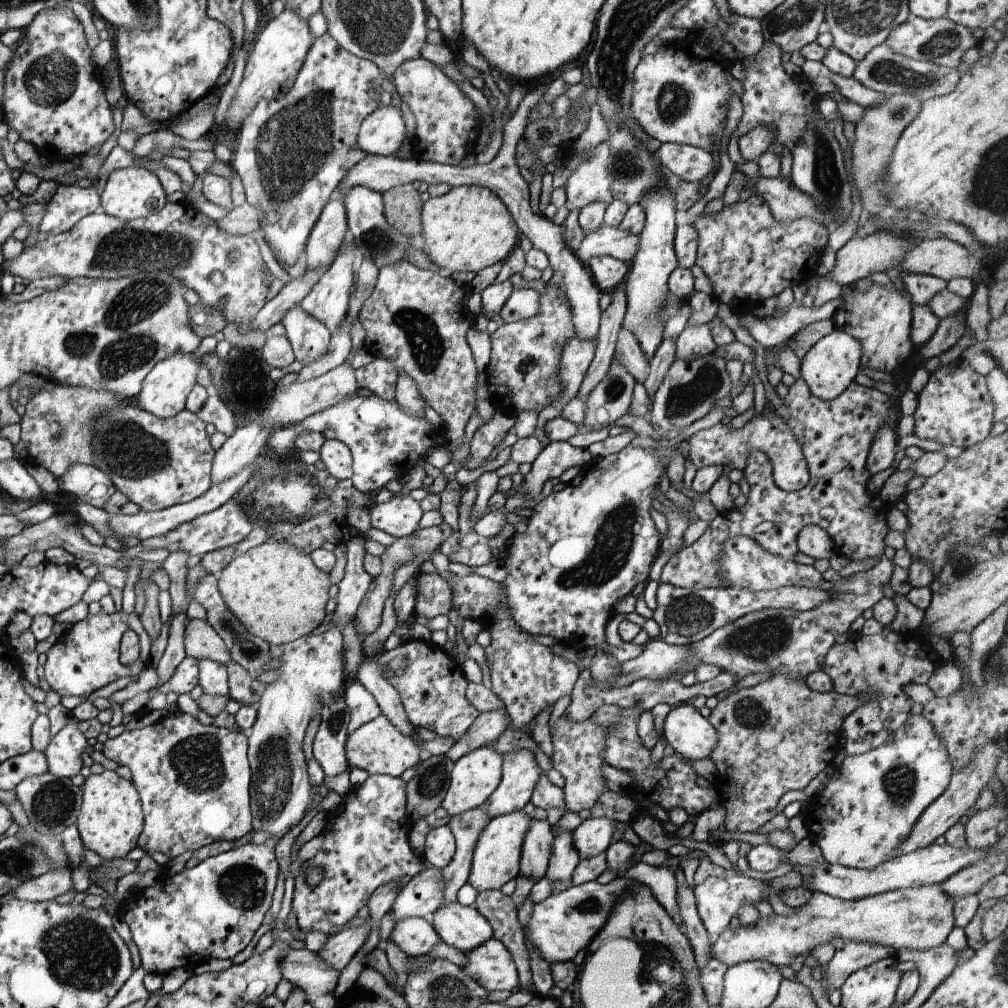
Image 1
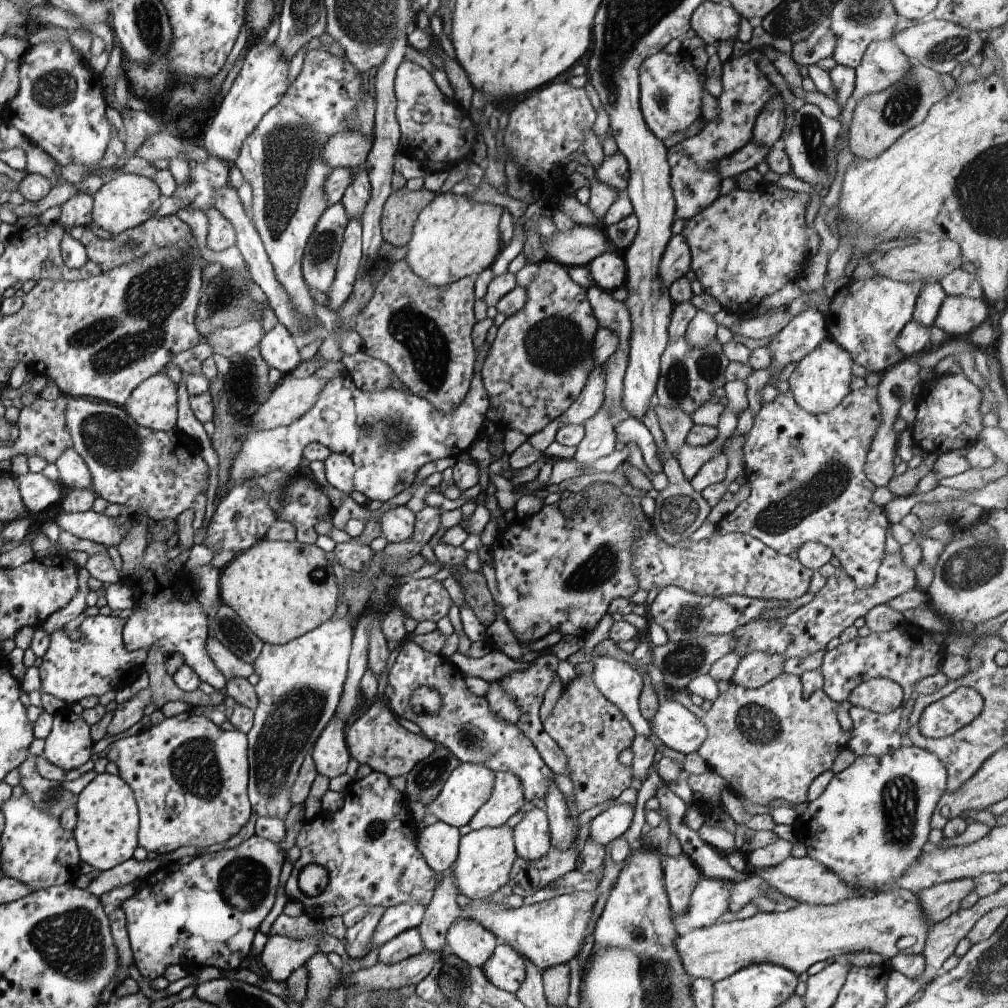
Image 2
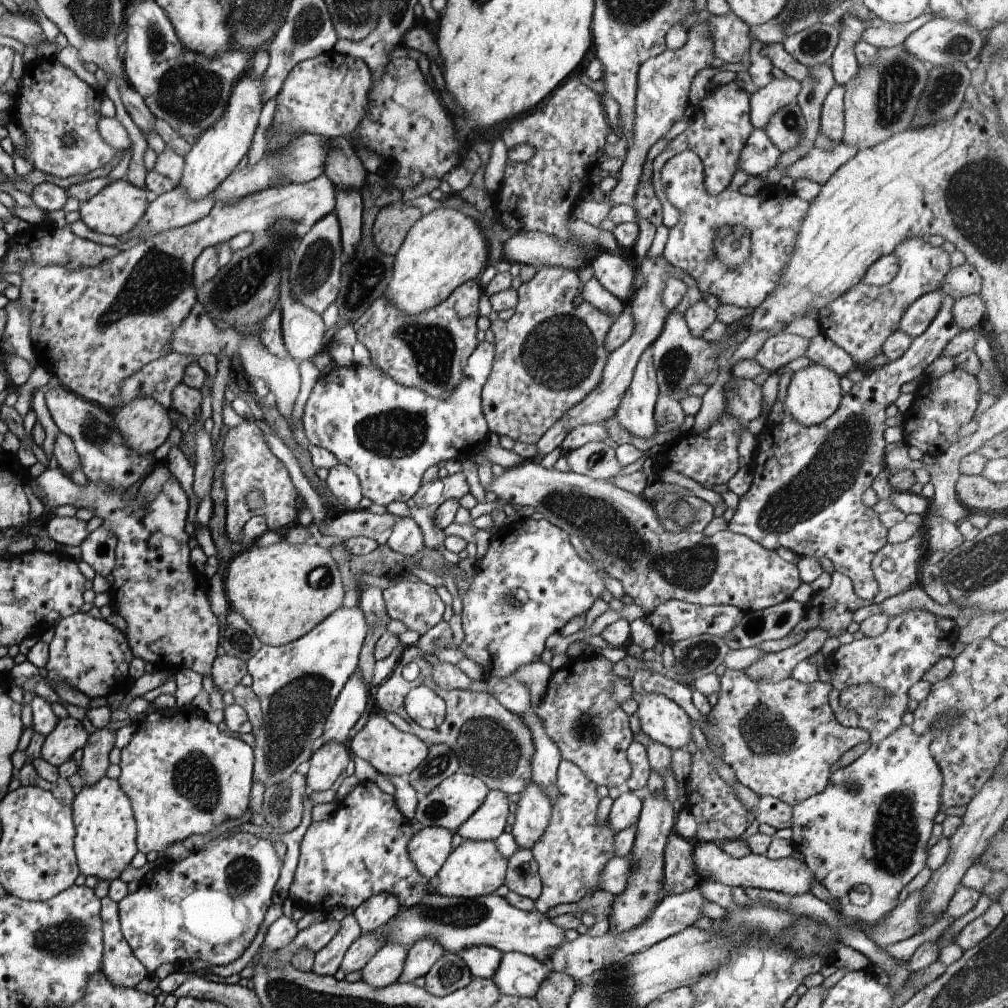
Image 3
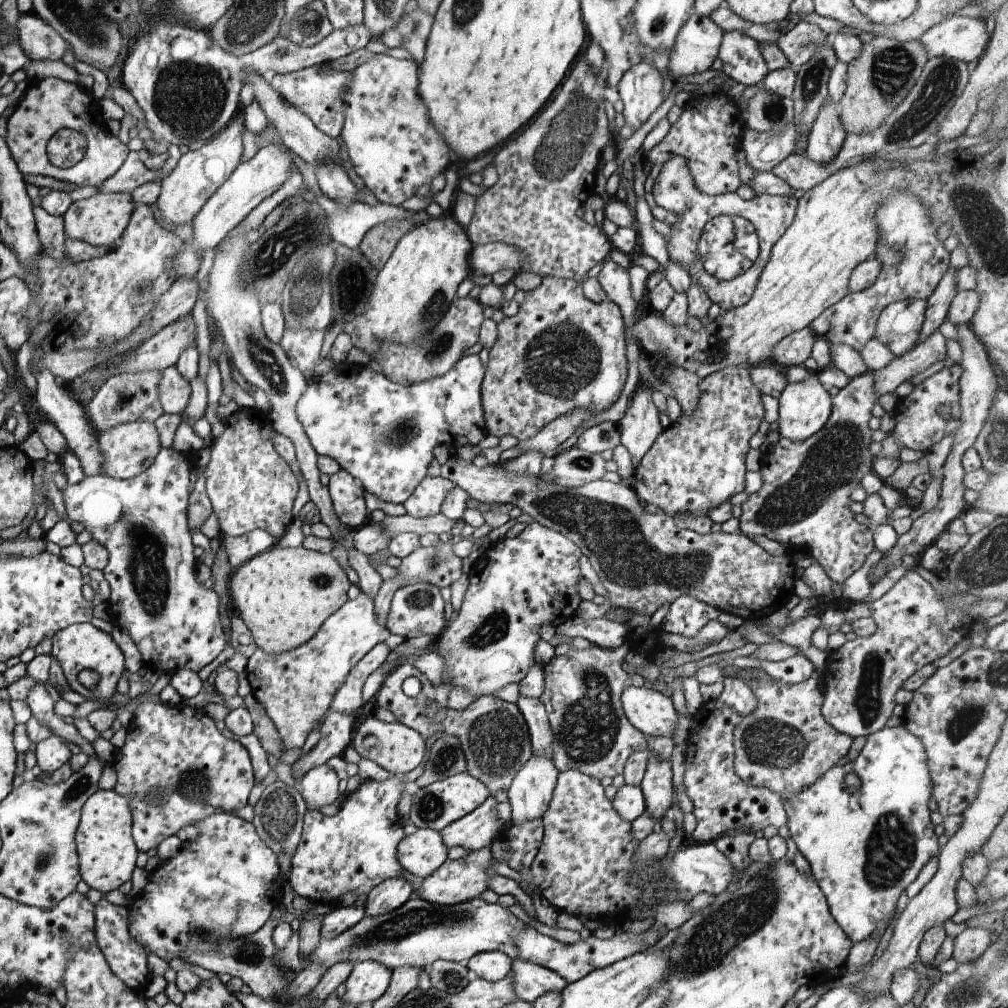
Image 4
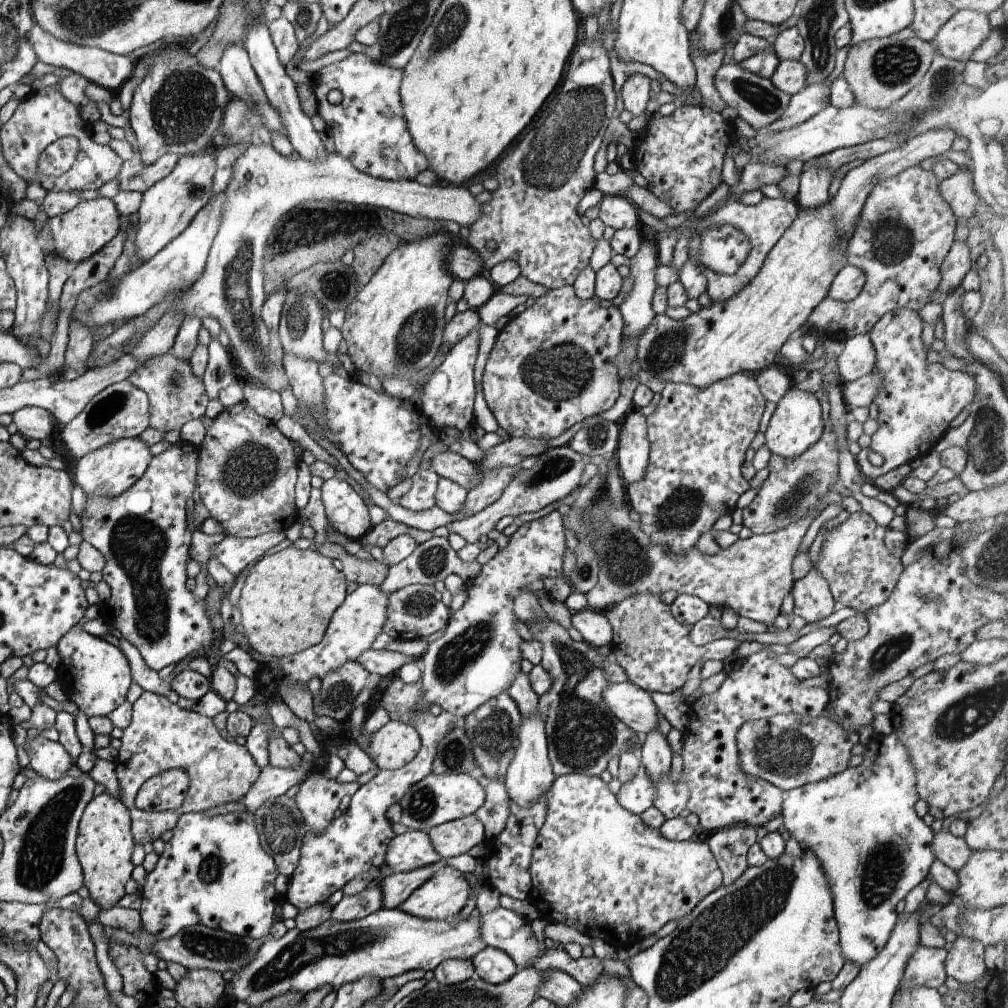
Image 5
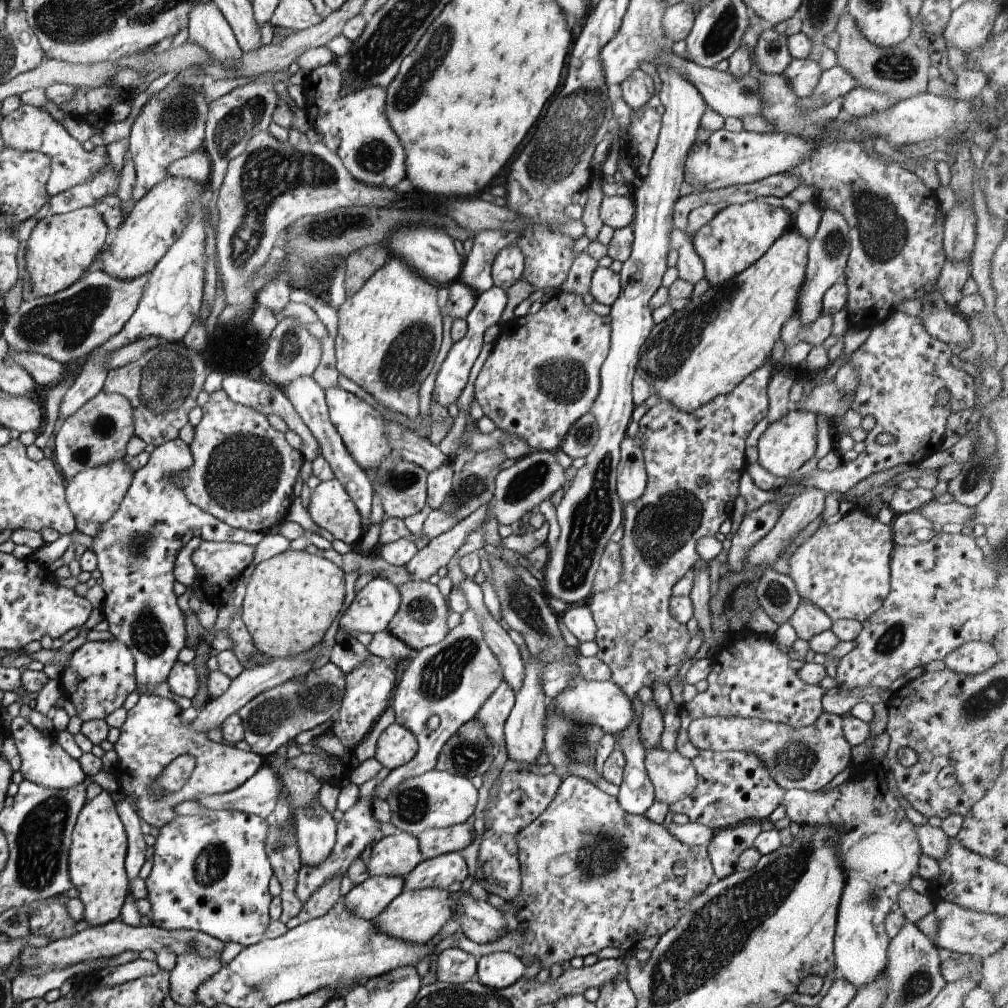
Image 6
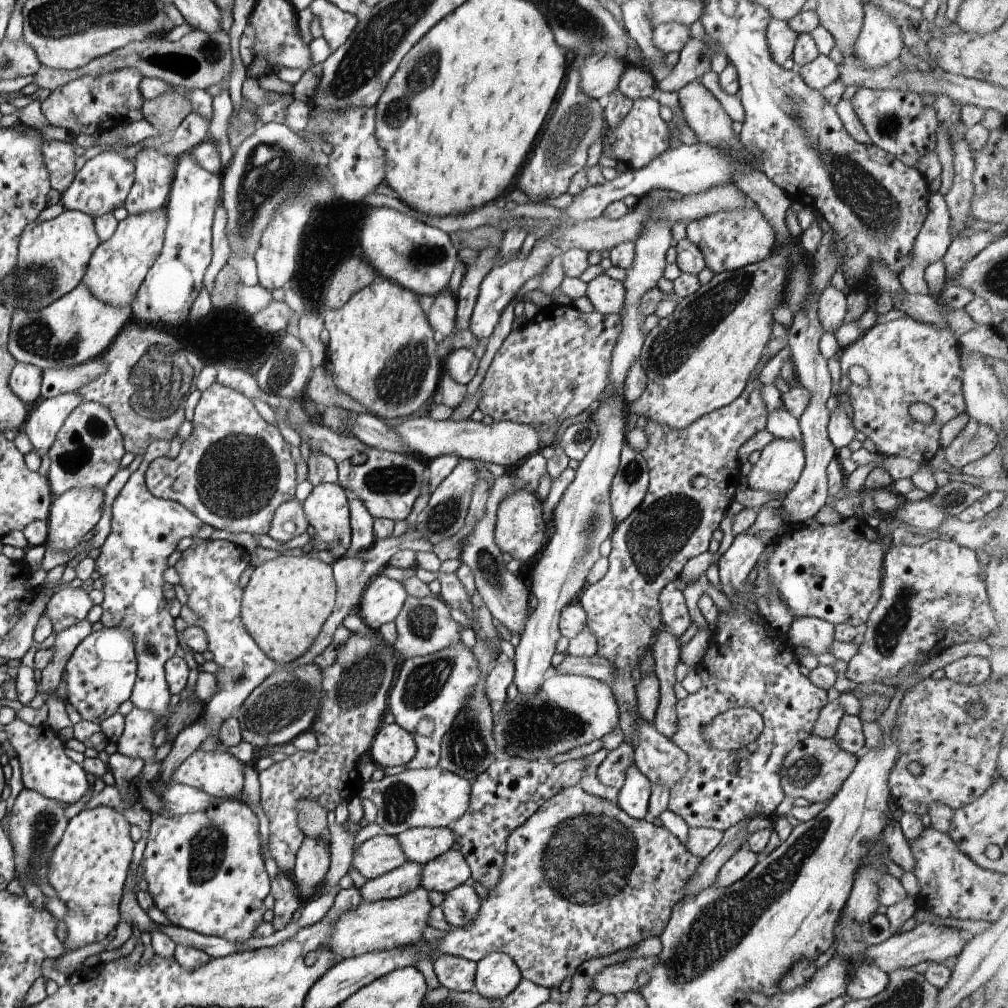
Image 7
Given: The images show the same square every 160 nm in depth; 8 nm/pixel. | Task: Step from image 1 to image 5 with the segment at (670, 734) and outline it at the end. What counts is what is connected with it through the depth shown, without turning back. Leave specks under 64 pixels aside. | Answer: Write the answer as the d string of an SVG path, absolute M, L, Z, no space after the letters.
M626 681L612 683L603 692L603 702L615 717L618 717L636 734L648 734L658 729L658 709L647 690Z

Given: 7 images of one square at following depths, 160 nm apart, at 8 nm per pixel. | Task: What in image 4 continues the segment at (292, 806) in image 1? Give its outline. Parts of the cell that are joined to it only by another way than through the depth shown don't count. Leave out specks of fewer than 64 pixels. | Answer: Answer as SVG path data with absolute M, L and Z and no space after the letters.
M361 592L358 598L347 600L334 614L326 618L317 633L304 644L278 654L268 654L257 647L248 659L245 672L251 684L252 694L260 701L278 729L283 744L282 754L304 746L308 734L325 718L324 714L330 708L335 692L346 682L350 669L354 668L371 648L385 642L390 635L391 632L377 621L373 600L366 593Z

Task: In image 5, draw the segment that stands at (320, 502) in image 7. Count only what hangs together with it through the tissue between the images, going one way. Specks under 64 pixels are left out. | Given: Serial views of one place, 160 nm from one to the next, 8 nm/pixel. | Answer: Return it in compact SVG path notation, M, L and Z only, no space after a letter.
M332 477L325 480L321 491L328 525L332 525L336 532L348 537L351 543L359 542L372 527L368 507L363 498L344 478Z

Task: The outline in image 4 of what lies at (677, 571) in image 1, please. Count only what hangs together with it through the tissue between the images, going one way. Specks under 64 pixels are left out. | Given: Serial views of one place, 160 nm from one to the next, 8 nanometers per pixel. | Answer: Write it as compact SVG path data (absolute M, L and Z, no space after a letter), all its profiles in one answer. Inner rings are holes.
M949 268L933 293L927 298L928 306L925 312L925 321L917 344L924 342L931 334L938 331L938 328L942 326L942 322L946 320L949 306L959 293L955 281L956 271ZM868 370L868 372L863 375L853 377L844 388L840 389L840 392L838 392L836 396L832 397L832 414L830 415L826 426L822 427L822 430L819 430L814 434L814 436L803 441L795 441L791 438L781 436L778 443L774 445L773 448L769 449L768 452L761 453L762 463L759 472L763 480L762 486L757 492L748 495L747 500L741 504L742 514L739 517L740 533L750 538L752 538L752 536L766 536L766 538L769 538L770 540L780 542L780 544L784 545L789 550L796 546L803 547L806 551L805 553L810 554L815 558L816 563L822 566L824 572L828 575L828 578L830 578L830 580L836 585L841 585L849 576L852 576L852 574L854 574L854 572L856 572L856 570L866 562L868 554L870 554L870 552L875 548L875 542L873 541L873 528L869 529L865 524L860 524L854 519L855 514L850 510L850 504L854 501L850 497L850 494L852 494L856 488L861 487L860 481L862 478L873 470L874 456L870 453L870 443L874 441L873 430L870 429L868 422L870 422L870 418L873 417L872 408L874 408L878 399L879 394L875 387L875 374Z

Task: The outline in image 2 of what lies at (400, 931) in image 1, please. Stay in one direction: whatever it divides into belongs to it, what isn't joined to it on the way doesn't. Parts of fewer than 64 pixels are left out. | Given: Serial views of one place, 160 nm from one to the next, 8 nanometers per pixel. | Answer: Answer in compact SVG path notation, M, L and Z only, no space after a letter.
M418 927L409 928L382 945L379 961L393 965L401 960L420 954L424 950L423 940Z

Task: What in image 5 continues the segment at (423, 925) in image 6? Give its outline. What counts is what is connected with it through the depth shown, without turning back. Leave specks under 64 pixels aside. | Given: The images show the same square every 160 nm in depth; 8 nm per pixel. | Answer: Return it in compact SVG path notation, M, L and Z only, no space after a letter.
M444 865L419 886L398 909L423 919L453 917L466 905L469 882L457 868Z

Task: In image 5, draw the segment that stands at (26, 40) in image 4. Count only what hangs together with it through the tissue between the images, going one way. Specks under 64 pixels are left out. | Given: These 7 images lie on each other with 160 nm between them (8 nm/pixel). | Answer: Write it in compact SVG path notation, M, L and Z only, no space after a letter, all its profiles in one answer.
M34 22L32 28L28 31L27 39L34 47L37 60L54 66L63 66L74 73L80 73L85 76L90 83L96 83L111 92L117 93L123 84L128 81L135 70L136 61L130 60L127 55L117 55L96 47L78 46L74 43L57 39L47 30L44 30L38 23Z

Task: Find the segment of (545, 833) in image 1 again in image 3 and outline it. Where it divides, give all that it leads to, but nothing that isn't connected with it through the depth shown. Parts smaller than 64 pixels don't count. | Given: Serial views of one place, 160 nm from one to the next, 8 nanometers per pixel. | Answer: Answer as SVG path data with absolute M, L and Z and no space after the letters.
M532 780L520 793L517 805L512 836L518 849L532 850L549 825L552 805L545 791Z

